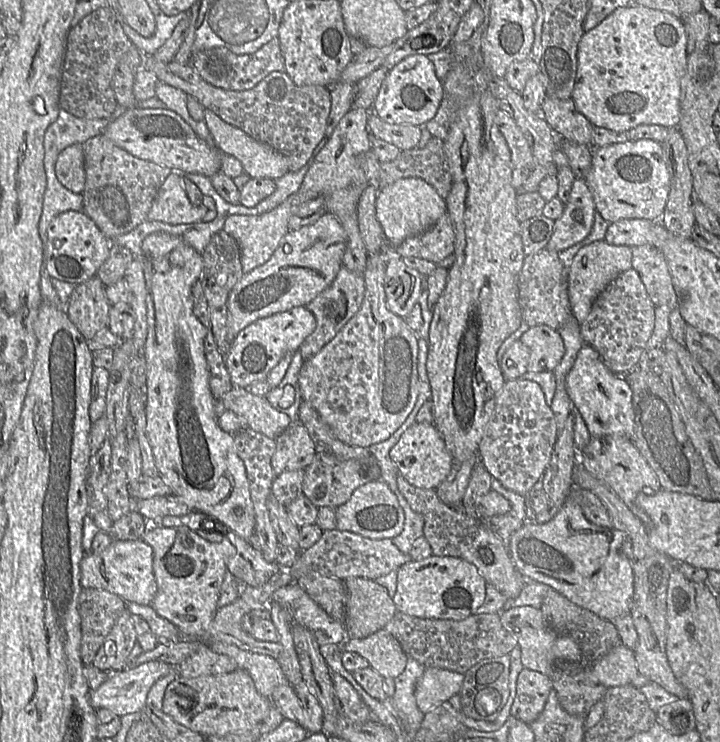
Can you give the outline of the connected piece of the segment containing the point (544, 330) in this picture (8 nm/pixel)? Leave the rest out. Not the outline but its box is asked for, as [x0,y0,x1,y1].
[519,325,565,373]

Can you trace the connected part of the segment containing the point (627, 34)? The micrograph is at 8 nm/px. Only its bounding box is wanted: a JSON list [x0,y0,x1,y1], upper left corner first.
[571,5,687,132]

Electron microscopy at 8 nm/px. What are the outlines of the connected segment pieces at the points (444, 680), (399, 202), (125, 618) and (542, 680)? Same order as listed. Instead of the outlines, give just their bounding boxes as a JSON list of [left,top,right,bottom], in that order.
[[415,668,464,714],[375,177,447,246],[91,608,138,672],[511,668,553,724]]

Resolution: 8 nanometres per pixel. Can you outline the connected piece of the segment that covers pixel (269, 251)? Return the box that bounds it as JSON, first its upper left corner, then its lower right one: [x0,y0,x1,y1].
[223,192,316,274]

